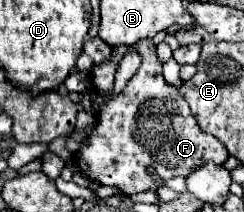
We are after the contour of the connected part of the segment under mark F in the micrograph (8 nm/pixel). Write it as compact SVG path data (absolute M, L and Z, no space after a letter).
M142 40L134 48L114 48L114 54L104 64L94 64L90 70L90 82L98 92L110 92L114 88L114 74L126 52L136 52L142 56L142 64L130 78L126 88L110 98L106 106L96 114L96 124L86 140L86 144L76 154L76 166L80 172L104 186L116 186L124 194L136 194L152 190L156 186L148 168L154 168L158 180L168 180L174 176L188 176L206 162L224 164L228 158L226 146L210 134L204 134L186 100L178 88L170 86L162 78L162 64L156 60L156 48L152 40Z

